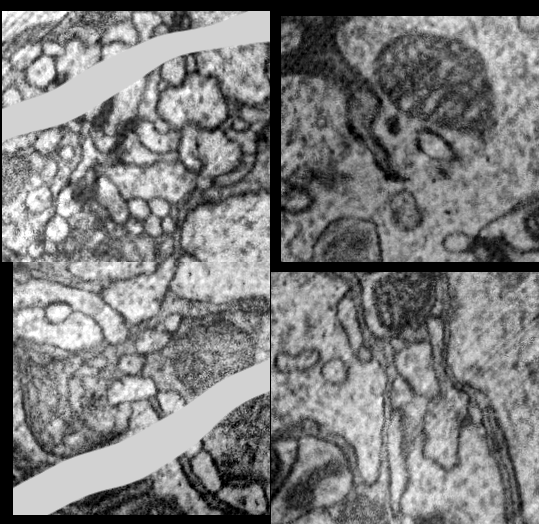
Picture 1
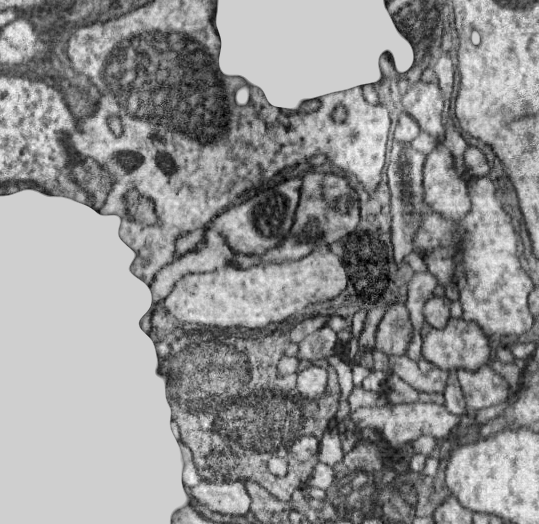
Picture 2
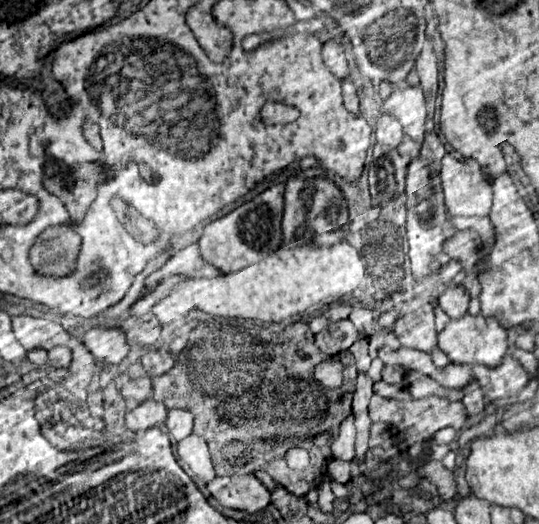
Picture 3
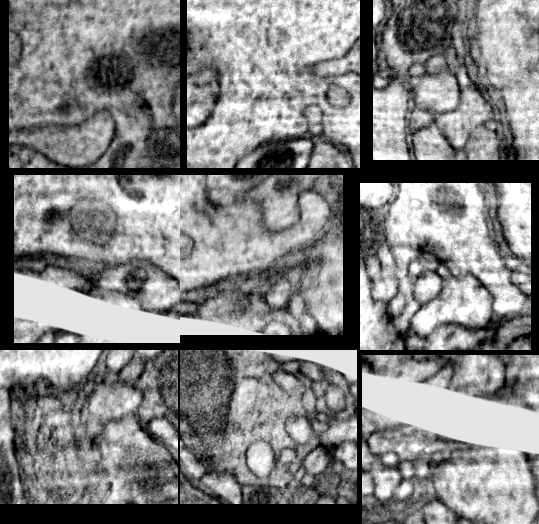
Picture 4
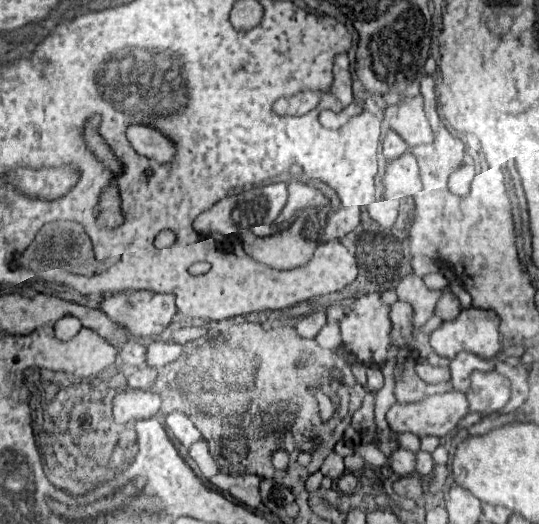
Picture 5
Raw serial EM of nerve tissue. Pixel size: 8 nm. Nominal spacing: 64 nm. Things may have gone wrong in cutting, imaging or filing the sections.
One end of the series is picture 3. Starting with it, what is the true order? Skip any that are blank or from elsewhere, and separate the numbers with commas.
3, 2, 1, 5, 4

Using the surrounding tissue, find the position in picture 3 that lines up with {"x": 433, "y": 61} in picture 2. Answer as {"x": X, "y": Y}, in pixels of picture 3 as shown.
{"x": 416, "y": 70}

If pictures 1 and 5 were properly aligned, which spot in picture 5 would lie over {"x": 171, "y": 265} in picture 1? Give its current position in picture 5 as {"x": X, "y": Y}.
{"x": 178, "y": 283}

